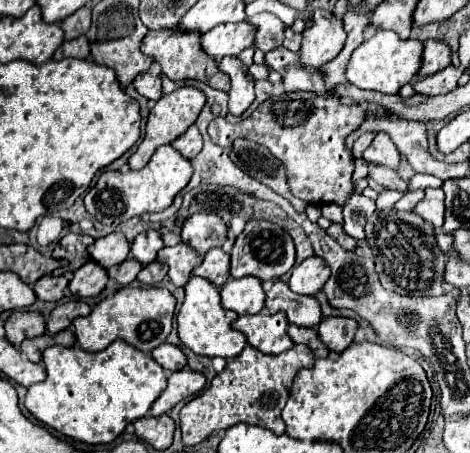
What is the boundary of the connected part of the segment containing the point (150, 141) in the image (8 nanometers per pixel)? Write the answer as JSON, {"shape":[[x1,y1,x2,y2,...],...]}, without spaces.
{"shape":[[184,86,184,88,178,88,174,90,172,94,164,94,156,106,150,110,148,114,148,122,146,122,146,134,144,134,144,140,140,142,138,150,130,156,128,160,128,166,132,170,138,170,138,168,144,168,146,162,152,158,154,150,164,146,164,144,170,144,172,140,176,140,178,136,182,136,198,118,200,110,204,108,204,102,206,102,206,96,198,90,198,88,192,88,192,86]]}

